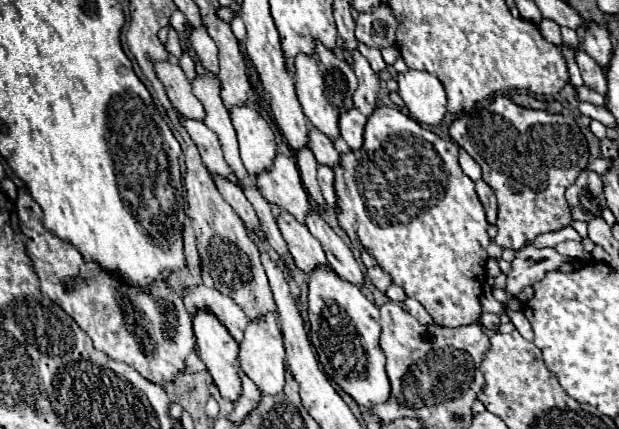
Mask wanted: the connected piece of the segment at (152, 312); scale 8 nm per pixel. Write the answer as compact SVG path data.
M26 186L18 188L16 208L20 230L26 236L26 254L40 278L40 288L76 320L92 338L96 350L106 352L112 360L128 364L154 384L174 382L184 374L186 358L196 350L196 336L192 330L192 316L182 296L172 290L166 280L154 280L150 292L146 292L142 286L132 286L100 264L86 260L70 242L64 242L42 226L42 210L32 200Z

